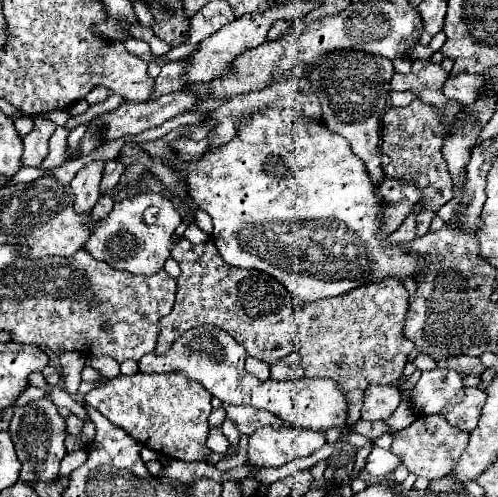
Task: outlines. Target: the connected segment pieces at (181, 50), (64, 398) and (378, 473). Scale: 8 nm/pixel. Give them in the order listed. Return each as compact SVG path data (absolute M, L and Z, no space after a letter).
M189 44L189 45L182 45L180 47L176 47L171 49L167 56L167 59L172 62L174 60L185 58L191 54L193 54L199 48L199 44Z
M51 385L49 388L49 393L55 406L68 408L83 422L86 419L89 419L86 409L60 386Z
M374 446L370 456L366 458L366 464L362 470L368 472L370 476L382 480L382 478L388 478L398 464L400 464L398 456L394 456L390 450L382 450L382 448Z

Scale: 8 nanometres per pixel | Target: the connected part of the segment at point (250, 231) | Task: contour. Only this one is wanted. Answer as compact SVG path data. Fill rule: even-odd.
M266 108L242 120L238 136L222 144L222 148L206 152L206 156L197 161L179 162L172 142L178 138L200 142L210 135L215 125L181 126L168 132L164 138L142 142L138 146L154 162L170 166L180 174L196 206L212 216L212 239L228 264L252 268L280 280L280 284L302 302L340 296L362 284L380 282L386 276L398 280L416 278L424 264L422 256L402 252L398 246L388 246L386 238L374 238L374 232L380 228L380 198L362 160L354 156L346 138L332 134L318 120L294 114L290 108Z

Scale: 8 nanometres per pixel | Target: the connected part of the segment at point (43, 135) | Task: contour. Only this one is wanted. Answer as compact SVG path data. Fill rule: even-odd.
M38 118L34 122L34 130L24 136L24 154L22 154L22 166L38 166L48 156L48 140L54 132L56 124L44 118Z

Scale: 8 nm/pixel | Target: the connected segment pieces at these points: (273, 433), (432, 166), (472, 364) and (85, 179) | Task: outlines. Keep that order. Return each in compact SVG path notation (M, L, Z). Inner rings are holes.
M258 428L248 440L248 464L260 468L284 466L314 454L326 444L322 432L292 428Z
M418 98L406 108L392 108L384 118L382 152L392 158L392 164L384 168L384 174L386 178L406 180L406 184L414 184L422 194L411 213L418 214L422 210L438 212L452 198L450 172L446 168L446 160L442 160L444 138L446 120L442 120L442 112L438 112L438 108L430 108L430 104L422 104L422 100Z
M452 356L452 358L440 360L438 368L454 370L464 378L464 376L470 376L470 374L480 374L482 372L482 362L478 358L472 358L472 356Z
M92 160L72 180L70 186L72 186L72 192L76 196L74 210L78 214L90 212L96 206L98 196L100 196L98 184L102 180L102 172L104 172L104 162L102 160Z

